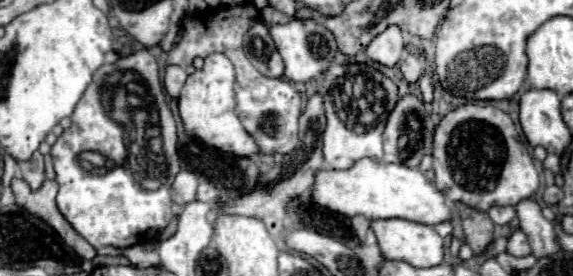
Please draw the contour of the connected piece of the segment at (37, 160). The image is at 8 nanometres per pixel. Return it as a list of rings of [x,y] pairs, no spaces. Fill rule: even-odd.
[[[36,150],[34,156],[28,160],[28,162],[18,162],[20,166],[20,172],[22,172],[22,178],[32,186],[32,188],[38,188],[44,180],[44,160],[42,160],[42,154]]]

